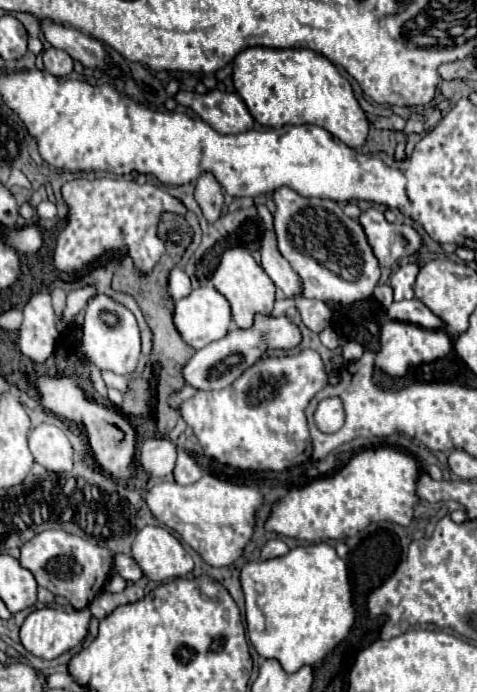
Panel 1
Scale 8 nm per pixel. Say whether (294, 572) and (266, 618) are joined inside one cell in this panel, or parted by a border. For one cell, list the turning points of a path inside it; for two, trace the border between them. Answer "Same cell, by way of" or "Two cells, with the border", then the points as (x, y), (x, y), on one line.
Same cell, by way of (281, 593)

